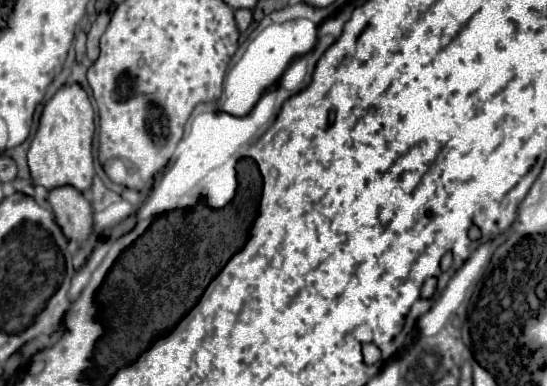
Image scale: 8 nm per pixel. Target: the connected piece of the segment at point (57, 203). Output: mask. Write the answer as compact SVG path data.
M56 187L48 193L48 205L52 207L56 225L64 235L76 235L78 245L86 245L92 233L92 205L74 187Z

